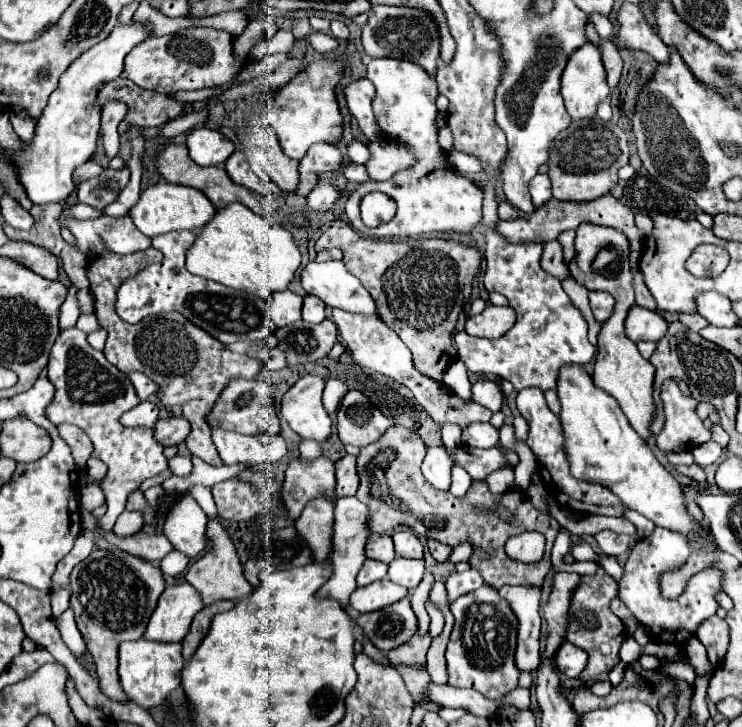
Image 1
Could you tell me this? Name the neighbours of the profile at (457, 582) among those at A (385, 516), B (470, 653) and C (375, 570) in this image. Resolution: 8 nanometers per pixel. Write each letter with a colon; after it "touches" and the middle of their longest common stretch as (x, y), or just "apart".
A: touches (479, 573)
B: touches (466, 593)
C: apart

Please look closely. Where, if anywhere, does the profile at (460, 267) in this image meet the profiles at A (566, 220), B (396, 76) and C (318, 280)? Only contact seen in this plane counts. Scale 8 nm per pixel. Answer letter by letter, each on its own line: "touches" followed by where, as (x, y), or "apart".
A: apart
B: touches (366, 235)
C: touches (362, 286)

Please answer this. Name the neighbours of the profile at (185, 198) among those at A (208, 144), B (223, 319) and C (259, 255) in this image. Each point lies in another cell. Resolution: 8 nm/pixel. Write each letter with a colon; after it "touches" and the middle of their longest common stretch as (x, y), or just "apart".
A: apart
B: touches (174, 231)
C: touches (207, 222)

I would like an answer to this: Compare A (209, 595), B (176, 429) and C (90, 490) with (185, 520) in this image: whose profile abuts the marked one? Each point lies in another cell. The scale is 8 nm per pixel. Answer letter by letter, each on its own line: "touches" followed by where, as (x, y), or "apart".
A: touches (207, 540)
B: apart
C: apart

